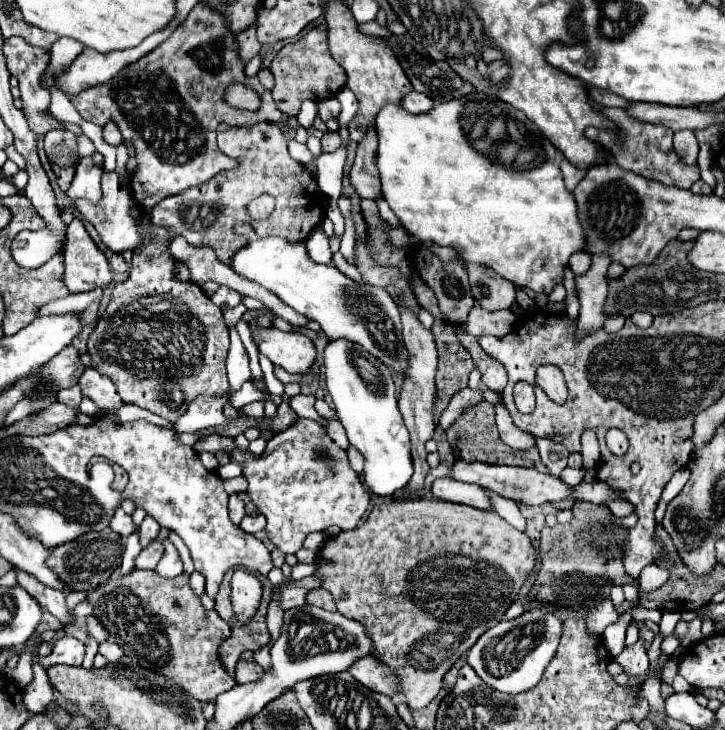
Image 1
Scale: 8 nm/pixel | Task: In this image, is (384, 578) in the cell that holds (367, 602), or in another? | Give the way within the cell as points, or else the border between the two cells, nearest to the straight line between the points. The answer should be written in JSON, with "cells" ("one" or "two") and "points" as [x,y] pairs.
{"cells":"one","points":[[384,595]]}

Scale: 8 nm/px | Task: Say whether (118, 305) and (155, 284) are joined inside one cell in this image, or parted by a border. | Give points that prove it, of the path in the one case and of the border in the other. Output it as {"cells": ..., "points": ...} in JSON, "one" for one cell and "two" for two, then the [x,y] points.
{"cells":"one","points":[[135,291]]}

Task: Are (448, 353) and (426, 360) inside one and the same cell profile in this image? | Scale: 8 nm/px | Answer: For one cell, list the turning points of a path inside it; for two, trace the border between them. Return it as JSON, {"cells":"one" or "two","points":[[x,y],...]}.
{"cells":"two","points":[[430,328],[433,331],[438,350],[438,370],[435,380],[436,398],[433,404],[433,418],[436,425]]}

